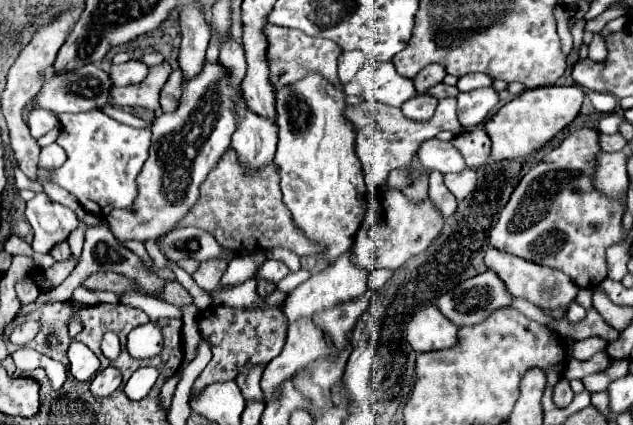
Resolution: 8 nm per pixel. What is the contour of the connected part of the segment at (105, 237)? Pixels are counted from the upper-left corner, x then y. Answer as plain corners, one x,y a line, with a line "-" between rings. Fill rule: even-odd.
86,229
86,235
84,235
84,251
82,251
82,257
80,257
76,269
70,273
70,277
68,277
60,287
56,287
54,291
41,293
35,301
22,305
16,317
24,318
26,315
48,303
68,301
68,299
72,297
72,291
74,291
88,275
92,275
92,273
96,273
96,271
124,273
124,277
128,277
130,281
134,281
134,285
136,285
140,291
154,291
154,295
162,295
162,291
164,291
166,283
168,283
168,279
160,277
156,271
150,271
150,269
142,267
140,257
138,257
136,253
132,253
130,249
126,249
124,245
120,245
110,229
-
68,295
70,295
70,297
68,297

